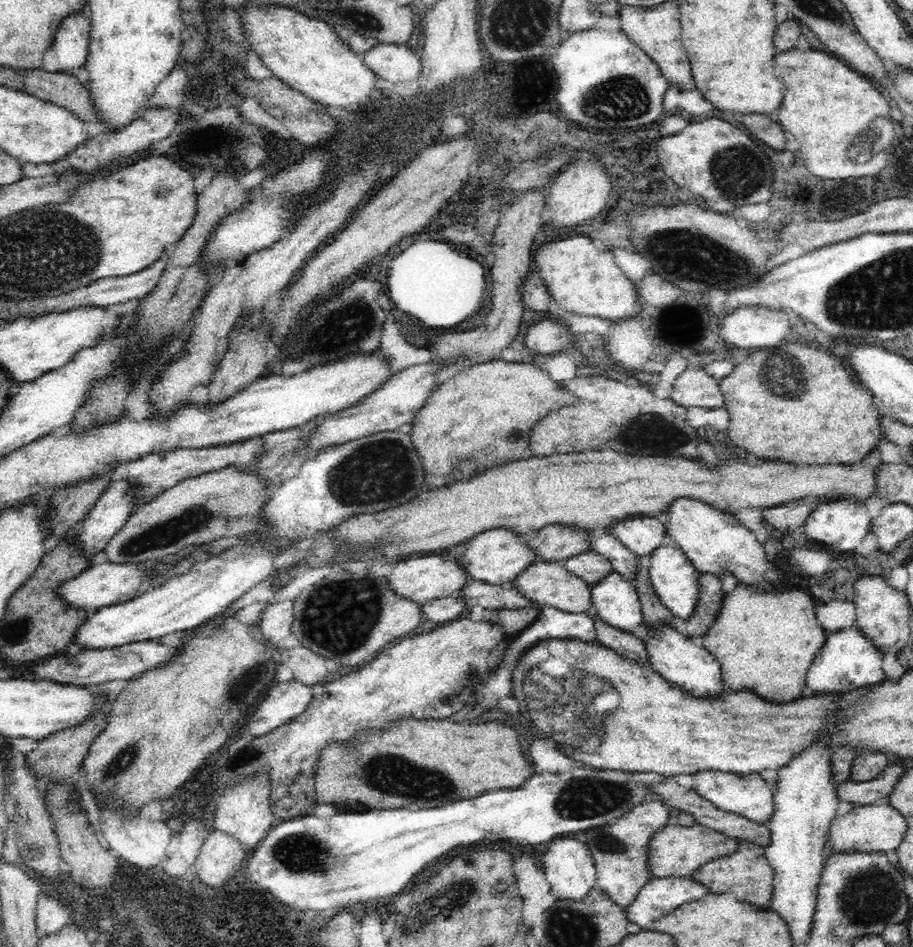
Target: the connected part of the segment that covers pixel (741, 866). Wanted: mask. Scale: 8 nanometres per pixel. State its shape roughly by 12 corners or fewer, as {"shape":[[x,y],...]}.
{"shape":[[740,841],[691,874],[713,894],[768,908],[775,874],[765,847]]}

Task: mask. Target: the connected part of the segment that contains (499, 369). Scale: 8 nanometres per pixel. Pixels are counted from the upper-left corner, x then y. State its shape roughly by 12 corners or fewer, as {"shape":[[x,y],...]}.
{"shape":[[481,361],[408,429],[426,490],[530,458],[573,402],[543,368]]}

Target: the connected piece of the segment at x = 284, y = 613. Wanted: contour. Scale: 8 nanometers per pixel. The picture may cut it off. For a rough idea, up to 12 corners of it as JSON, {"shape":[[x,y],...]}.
{"shape":[[295,601],[267,604],[260,634],[274,650],[290,636]]}

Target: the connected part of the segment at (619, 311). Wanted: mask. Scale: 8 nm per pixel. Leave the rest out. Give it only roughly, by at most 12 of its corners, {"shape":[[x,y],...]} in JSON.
{"shape":[[588,236],[536,250],[522,299],[612,323],[642,312],[637,284]]}

